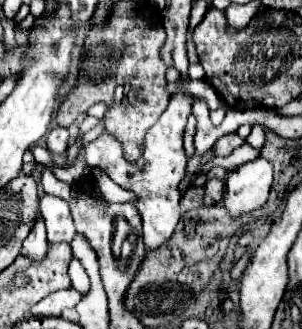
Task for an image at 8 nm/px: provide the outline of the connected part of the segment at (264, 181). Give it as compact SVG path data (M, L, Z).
M256 158L252 162L242 164L228 178L228 194L226 208L230 216L238 216L242 212L250 212L260 208L270 192L274 168L266 158Z

